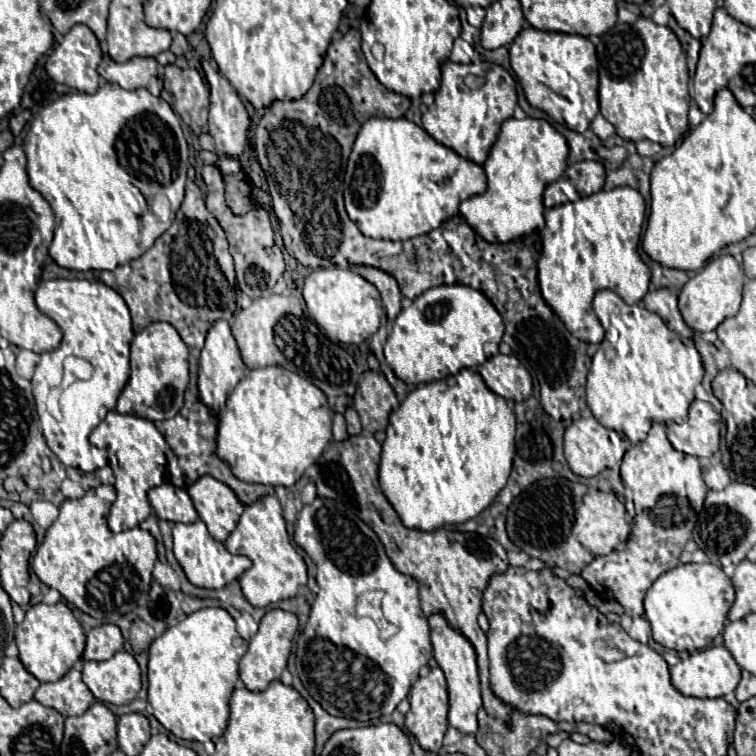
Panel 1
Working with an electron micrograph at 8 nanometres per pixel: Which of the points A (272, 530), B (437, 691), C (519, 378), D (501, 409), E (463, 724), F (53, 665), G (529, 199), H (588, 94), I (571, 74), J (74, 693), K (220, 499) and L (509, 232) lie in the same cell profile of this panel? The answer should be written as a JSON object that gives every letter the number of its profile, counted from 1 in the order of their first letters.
{"A":1,"B":2,"C":3,"D":4,"E":5,"F":6,"G":7,"H":8,"I":8,"J":9,"K":10,"L":7}

